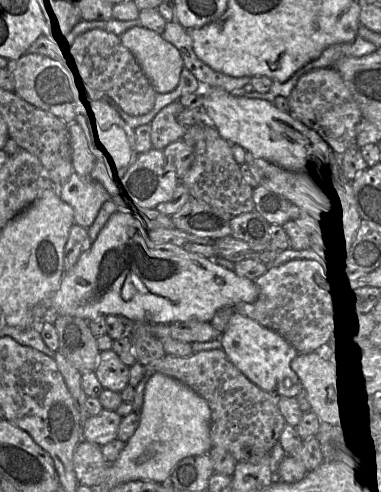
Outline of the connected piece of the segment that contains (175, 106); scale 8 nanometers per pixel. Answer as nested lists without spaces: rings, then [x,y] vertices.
[[[179,100],[164,107],[151,122],[152,148],[163,150],[171,143],[182,139],[186,128],[177,120],[180,112],[184,110]]]

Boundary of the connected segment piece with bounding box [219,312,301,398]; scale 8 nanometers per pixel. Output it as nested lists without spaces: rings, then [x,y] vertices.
[[[232,313],[227,328],[219,338],[221,349],[238,370],[255,386],[276,398],[296,398],[301,392],[291,362],[298,355],[296,350],[279,334],[260,326],[255,321]]]

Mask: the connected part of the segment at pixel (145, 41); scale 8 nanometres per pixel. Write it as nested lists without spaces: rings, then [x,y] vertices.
[[[143,26],[127,30],[120,36],[122,44],[133,54],[143,73],[158,94],[173,91],[180,80],[184,63],[179,50],[158,34]]]

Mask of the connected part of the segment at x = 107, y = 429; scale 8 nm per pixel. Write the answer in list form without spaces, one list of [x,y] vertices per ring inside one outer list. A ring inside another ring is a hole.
[[[103,409],[100,414],[90,416],[83,426],[83,439],[104,446],[117,438],[122,421],[116,410]]]

